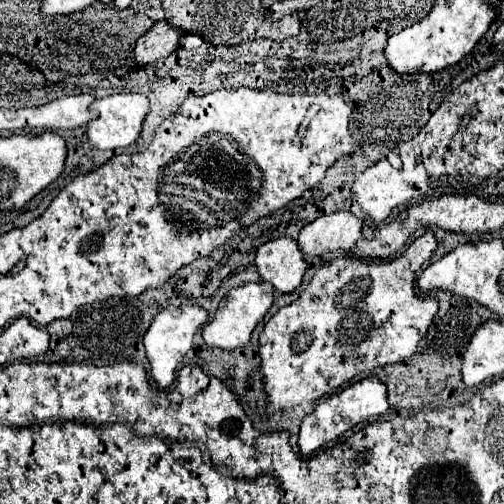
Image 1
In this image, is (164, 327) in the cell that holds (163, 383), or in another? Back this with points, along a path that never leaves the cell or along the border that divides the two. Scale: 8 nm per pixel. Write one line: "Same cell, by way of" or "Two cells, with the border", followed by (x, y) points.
Same cell, by way of (162, 353)

